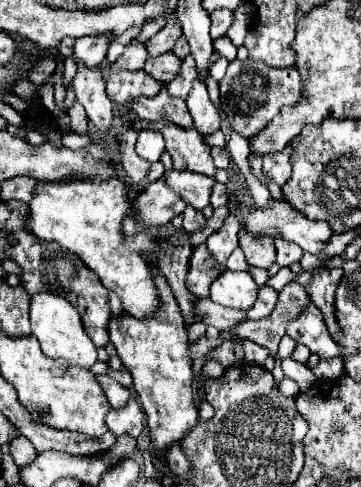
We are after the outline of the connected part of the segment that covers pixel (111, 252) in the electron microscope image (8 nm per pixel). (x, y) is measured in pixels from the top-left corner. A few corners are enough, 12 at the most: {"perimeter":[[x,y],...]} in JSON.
{"perimeter":[[39,181],[25,229],[75,253],[145,317],[153,229],[131,239],[125,183]]}

